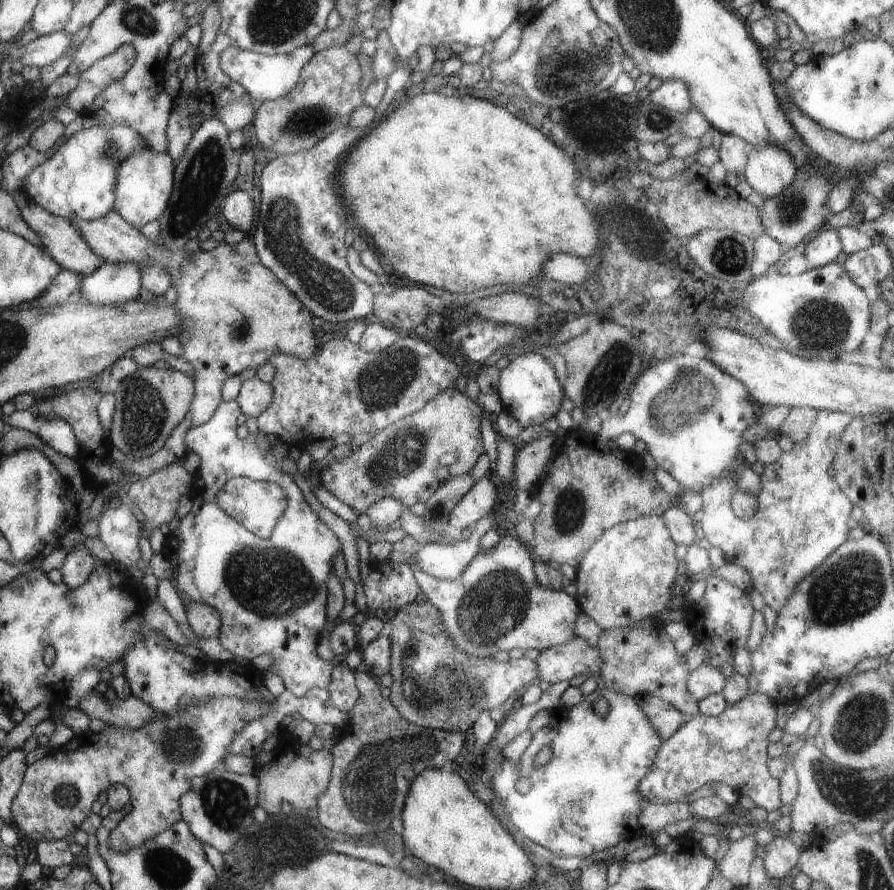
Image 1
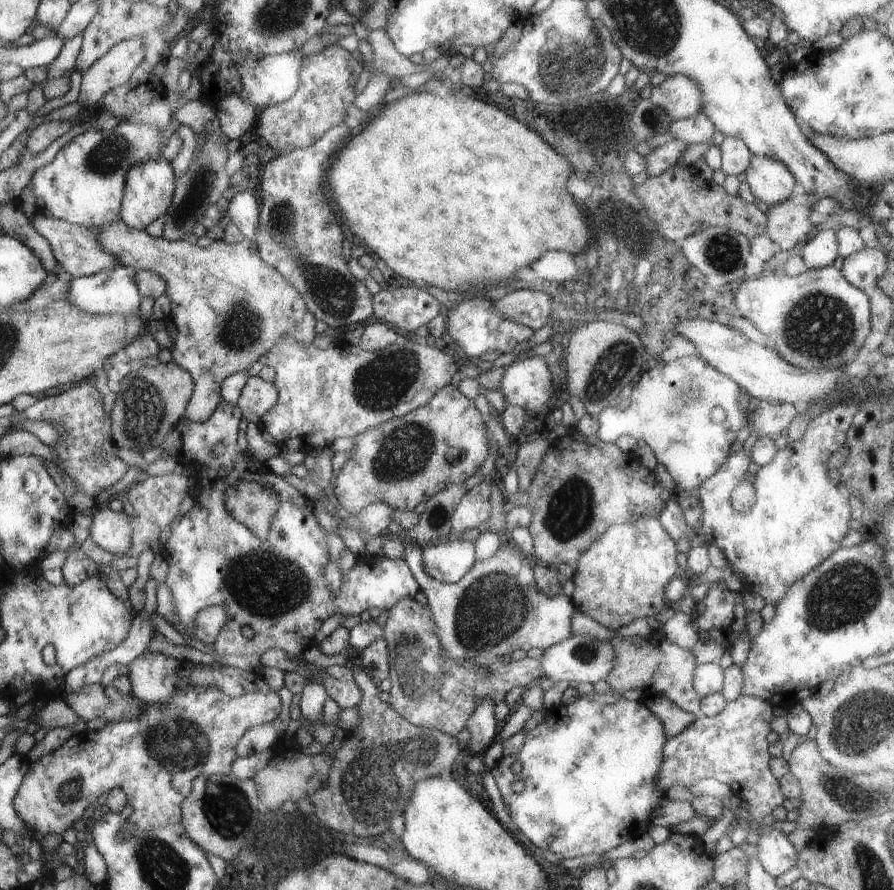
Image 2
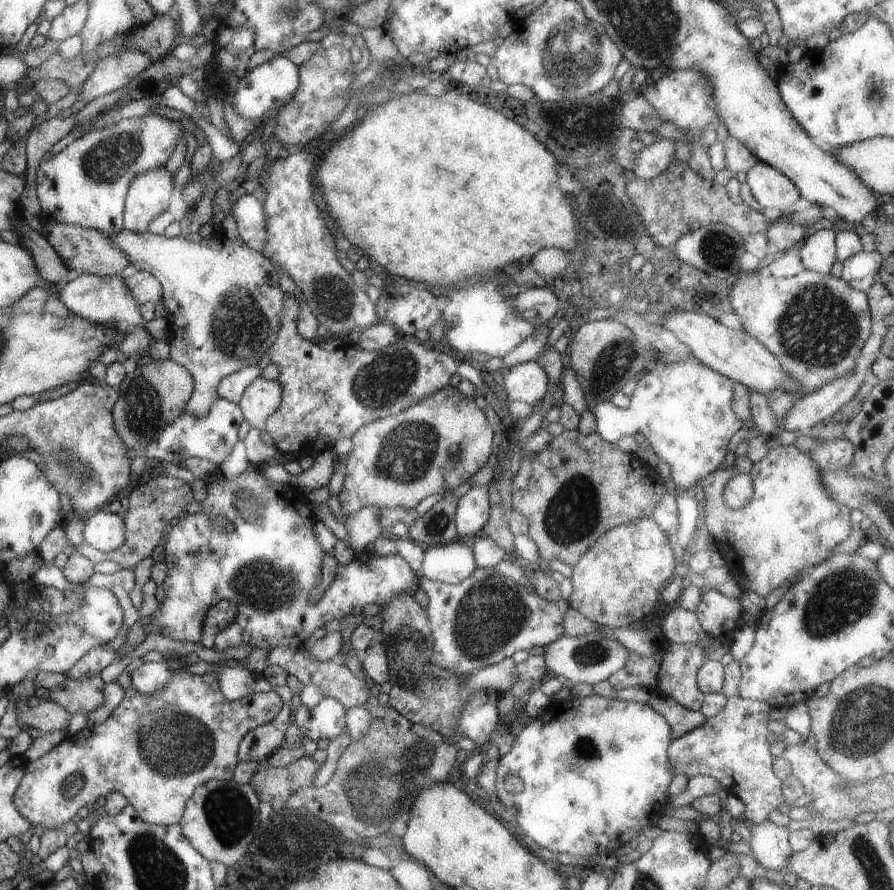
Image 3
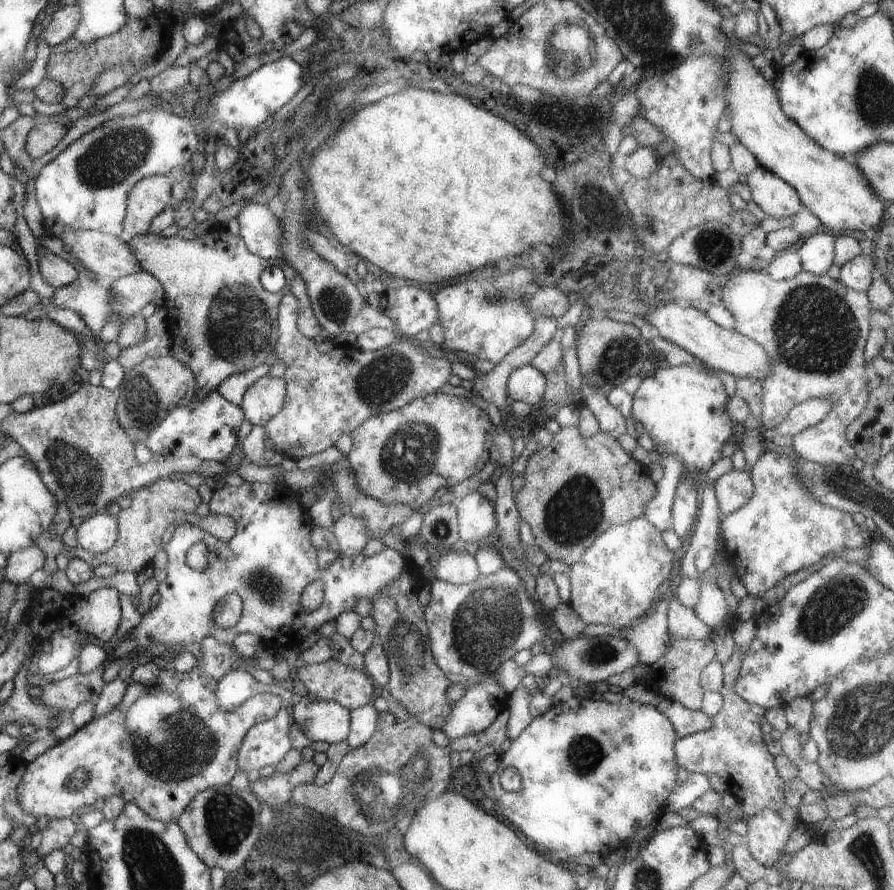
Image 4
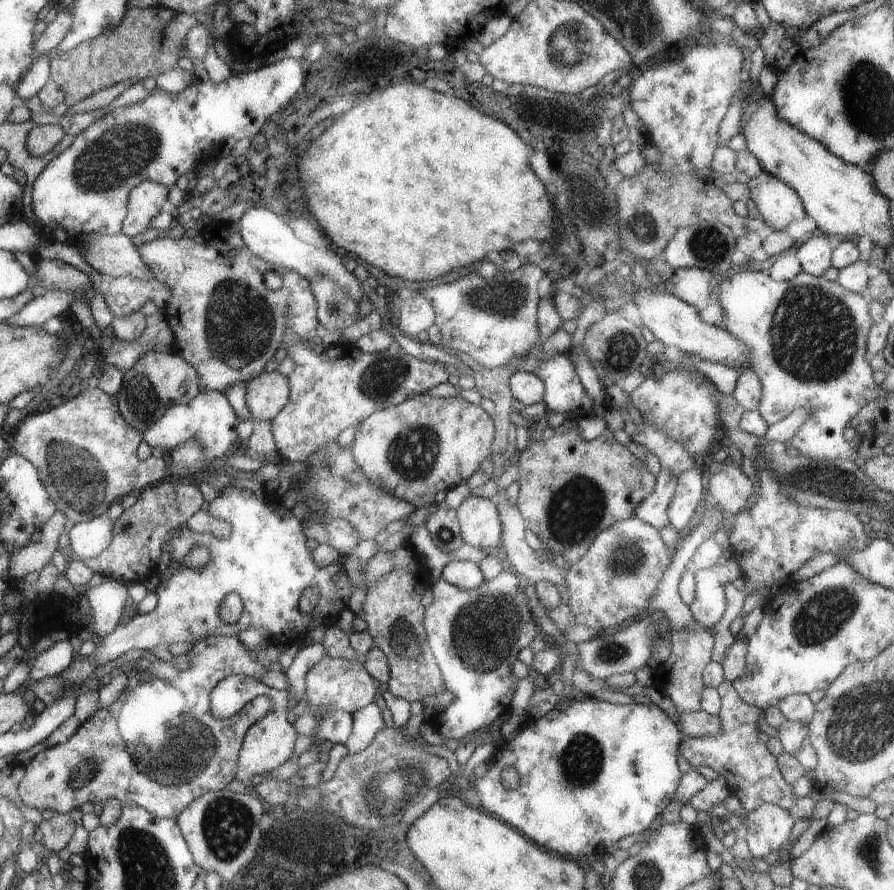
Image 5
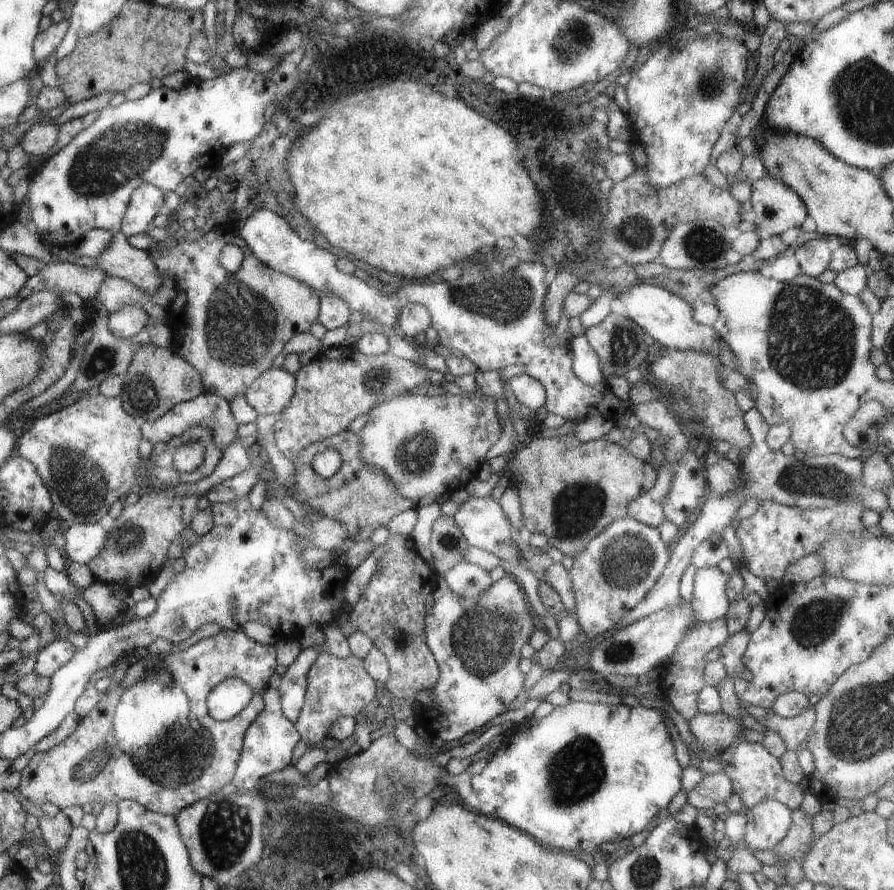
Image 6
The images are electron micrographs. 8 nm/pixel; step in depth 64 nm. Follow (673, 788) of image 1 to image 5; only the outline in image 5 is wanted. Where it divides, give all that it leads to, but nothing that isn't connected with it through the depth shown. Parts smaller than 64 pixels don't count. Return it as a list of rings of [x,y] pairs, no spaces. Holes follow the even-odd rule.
[[[723,681],[717,686],[720,709],[717,711],[720,729],[716,735],[706,737],[685,737],[676,745],[676,752],[687,760],[693,770],[707,768],[715,770],[724,778],[728,794],[737,797],[740,813],[746,814],[763,803],[769,803],[783,810],[791,808],[797,800],[791,796],[789,786],[781,776],[776,757],[769,754],[767,747],[757,741],[757,718],[759,709],[739,700],[732,683]]]

